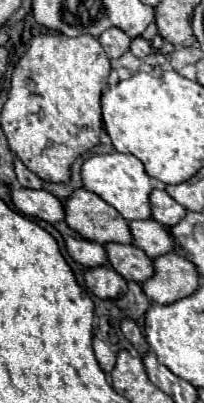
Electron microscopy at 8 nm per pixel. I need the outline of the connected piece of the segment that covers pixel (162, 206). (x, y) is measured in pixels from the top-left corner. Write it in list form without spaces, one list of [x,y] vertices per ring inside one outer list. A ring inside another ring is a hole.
[[[153,190],[149,196],[149,204],[151,204],[151,216],[153,220],[157,220],[163,226],[175,226],[185,214],[187,210],[173,202],[173,198],[169,198],[169,194],[165,194],[165,190]]]

